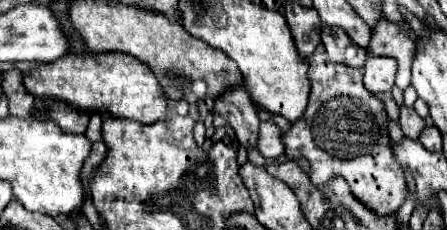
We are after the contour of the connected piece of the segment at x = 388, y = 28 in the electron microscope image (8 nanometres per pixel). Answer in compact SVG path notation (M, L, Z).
M385 18L377 22L377 28L371 30L369 52L373 56L393 56L399 62L395 84L405 90L411 78L411 62L415 56L415 42L401 24L393 24Z

